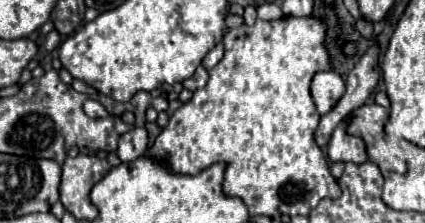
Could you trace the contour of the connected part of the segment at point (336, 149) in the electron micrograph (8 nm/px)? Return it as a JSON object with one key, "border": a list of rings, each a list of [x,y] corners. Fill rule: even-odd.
{"border":[[[342,121],[332,133],[332,139],[328,143],[328,159],[332,163],[342,161],[342,163],[356,163],[356,165],[368,161],[364,141],[360,137],[350,137],[346,133],[346,121]]]}

